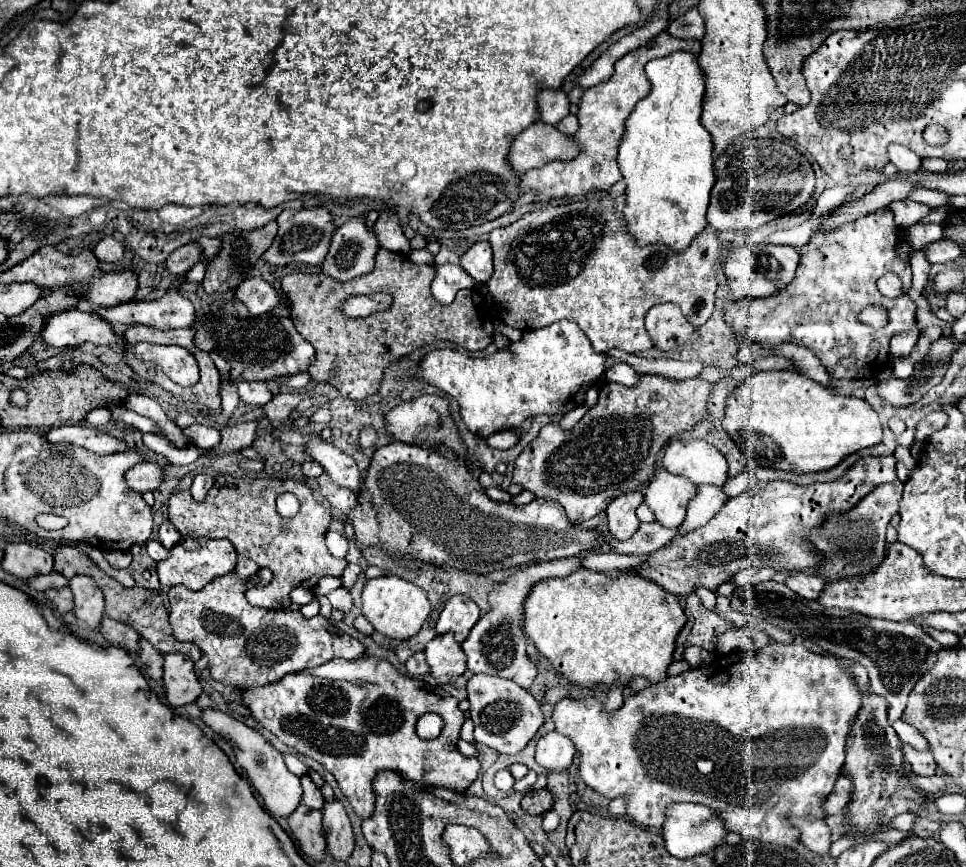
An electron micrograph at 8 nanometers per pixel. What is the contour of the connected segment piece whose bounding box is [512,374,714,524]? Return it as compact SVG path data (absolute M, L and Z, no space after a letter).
M648 374L642 376L640 386L636 388L626 388L622 384L606 382L600 390L598 402L584 414L584 418L572 430L562 430L560 424L556 422L550 422L540 430L540 434L516 458L512 482L532 492L536 498L550 498L562 504L568 520L572 524L582 524L584 520L590 520L596 514L604 512L614 498L636 492L654 476L652 470L658 452L670 438L690 430L704 418L712 388L714 386L702 378L676 382L664 376L648 376Z

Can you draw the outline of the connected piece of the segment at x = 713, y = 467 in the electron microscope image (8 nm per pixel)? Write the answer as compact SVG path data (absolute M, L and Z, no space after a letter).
M672 440L664 452L662 468L686 476L694 484L724 486L728 478L726 458L702 440Z

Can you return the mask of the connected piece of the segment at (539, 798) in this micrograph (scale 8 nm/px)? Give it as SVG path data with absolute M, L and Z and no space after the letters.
M542 788L542 790L530 790L524 798L522 798L522 808L528 814L544 814L546 810L550 810L554 806L554 796L550 790Z

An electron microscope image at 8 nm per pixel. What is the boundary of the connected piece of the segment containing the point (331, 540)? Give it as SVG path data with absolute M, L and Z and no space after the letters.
M330 530L330 532L326 534L326 546L328 546L328 550L330 550L334 556L344 558L346 552L348 552L348 538L346 538L344 534L336 532L336 530Z

